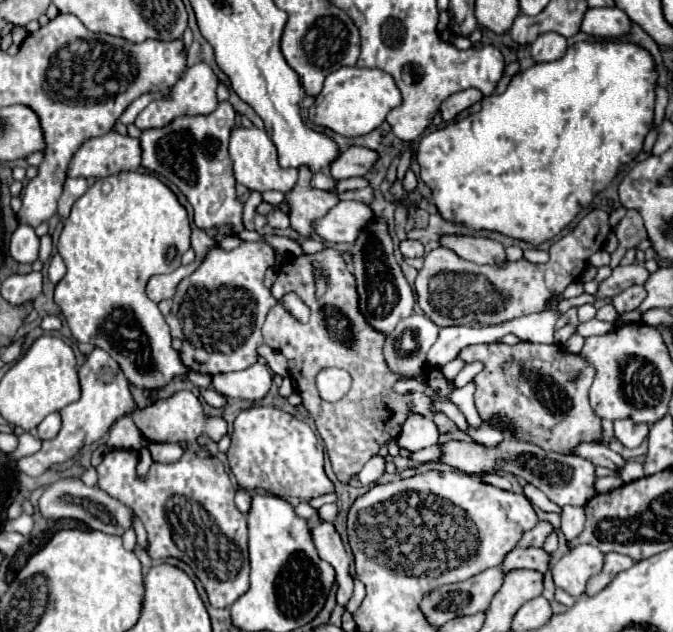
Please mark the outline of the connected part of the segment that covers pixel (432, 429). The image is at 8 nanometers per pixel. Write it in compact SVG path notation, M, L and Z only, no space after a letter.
M408 418L402 426L402 434L398 436L398 446L408 452L418 452L422 448L434 446L440 442L440 432L430 418Z

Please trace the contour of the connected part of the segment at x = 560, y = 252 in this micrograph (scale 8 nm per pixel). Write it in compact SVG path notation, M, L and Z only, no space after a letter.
M592 210L572 232L548 248L550 260L546 264L532 264L522 258L518 262L504 262L504 266L478 266L446 248L436 248L426 254L424 268L416 278L418 304L438 326L496 326L526 314L552 310L560 302L564 288L580 278L588 258L604 248L610 230L608 212Z

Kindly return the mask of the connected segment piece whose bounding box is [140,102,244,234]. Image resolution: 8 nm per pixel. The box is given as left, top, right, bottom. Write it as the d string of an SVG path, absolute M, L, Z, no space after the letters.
M220 102L218 110L214 114L202 116L202 118L176 118L170 122L170 126L158 128L158 130L144 130L140 136L140 146L142 146L142 166L148 170L156 170L162 178L178 186L178 190L188 198L188 202L194 208L194 224L202 230L218 228L218 226L232 226L234 234L240 234L244 230L242 224L242 212L244 204L236 196L236 180L234 180L234 168L232 168L232 158L228 154L228 144L230 144L230 134L234 130L236 122L236 112L230 106L230 102Z

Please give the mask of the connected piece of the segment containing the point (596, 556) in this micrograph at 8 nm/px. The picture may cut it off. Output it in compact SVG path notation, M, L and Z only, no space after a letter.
M580 544L572 550L568 550L566 556L562 556L552 566L554 584L568 592L570 596L578 598L586 592L586 582L596 576L604 566L604 554L590 544Z

